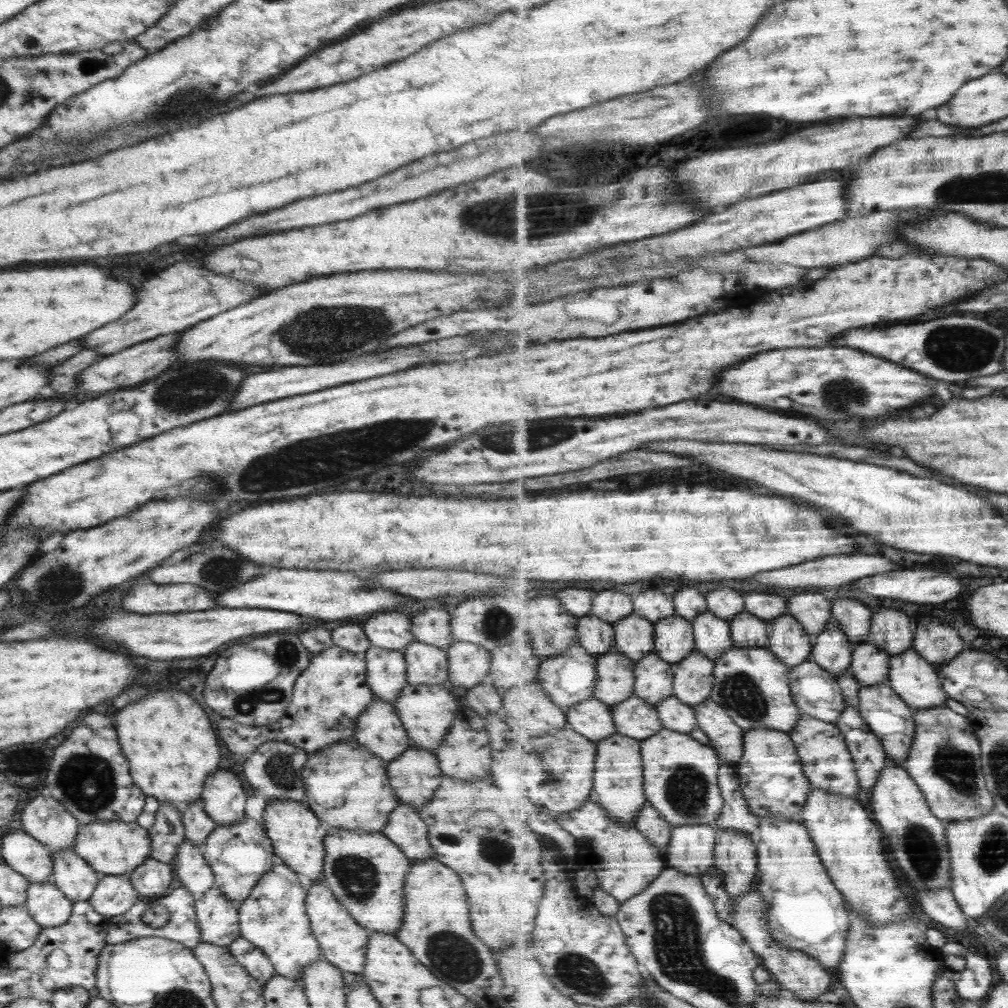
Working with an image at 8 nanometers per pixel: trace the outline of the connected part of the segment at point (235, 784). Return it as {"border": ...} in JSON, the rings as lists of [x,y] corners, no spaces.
{"border":[[[220,768],[208,777],[198,800],[216,825],[226,826],[244,819],[246,798],[242,781],[232,771]]]}

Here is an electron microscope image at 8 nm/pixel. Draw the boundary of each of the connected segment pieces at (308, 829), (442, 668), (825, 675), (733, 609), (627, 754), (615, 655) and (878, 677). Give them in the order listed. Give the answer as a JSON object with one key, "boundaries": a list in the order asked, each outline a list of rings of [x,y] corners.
{"boundaries":[[[[272,801],[264,810],[264,826],[268,838],[273,845],[273,853],[277,861],[288,866],[297,873],[306,886],[321,880],[324,865],[324,838],[330,833],[330,825],[320,821],[308,803],[297,801]]],[[[413,640],[403,651],[407,664],[407,682],[410,684],[438,684],[445,686],[446,680],[449,680],[447,669],[447,649],[430,646],[423,642]]],[[[809,659],[792,669],[794,698],[804,715],[837,723],[847,709],[847,702],[838,677]]],[[[719,587],[707,594],[709,610],[726,621],[732,621],[745,611],[745,599],[742,590],[730,589],[730,587]]],[[[618,732],[599,742],[595,794],[600,798],[602,807],[606,808],[606,813],[610,815],[612,821],[637,825],[636,821],[642,813],[642,808],[649,802],[645,791],[645,759],[642,740]]],[[[615,644],[613,650],[599,659],[597,664],[598,680],[595,696],[614,707],[632,698],[636,690],[637,663],[622,654]]],[[[870,641],[857,645],[852,673],[865,686],[889,682],[892,655]]]]}

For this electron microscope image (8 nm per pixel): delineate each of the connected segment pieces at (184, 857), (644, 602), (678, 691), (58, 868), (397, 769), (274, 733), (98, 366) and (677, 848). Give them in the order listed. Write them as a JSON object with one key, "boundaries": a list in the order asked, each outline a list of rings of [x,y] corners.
{"boundaries":[[[[184,840],[178,847],[172,860],[172,868],[176,870],[182,887],[188,890],[196,901],[214,887],[214,874],[203,856],[203,847],[194,845],[190,840]]],[[[644,587],[635,596],[635,614],[640,615],[652,622],[662,621],[677,614],[677,606],[674,597],[670,599],[657,587]]],[[[695,650],[677,666],[675,695],[686,704],[697,707],[714,695],[717,661]]],[[[72,847],[53,854],[53,872],[50,882],[54,883],[68,900],[87,901],[99,882],[100,874],[75,852]]],[[[417,746],[408,747],[384,767],[399,803],[419,811],[434,796],[442,777],[434,751]]],[[[212,714],[212,722],[218,726],[218,738],[220,742],[234,754],[244,754],[249,757],[254,750],[263,745],[268,740],[282,740],[280,725],[278,722],[271,721],[270,726],[244,726],[238,724],[236,720],[226,720],[222,716]]],[[[164,334],[160,338],[154,338],[150,342],[140,342],[136,346],[130,346],[118,354],[112,356],[104,356],[100,362],[96,362],[94,366],[86,368],[86,372],[80,374],[80,386],[76,392],[106,392],[112,390],[116,386],[124,388],[124,386],[134,386],[140,382],[146,382],[150,378],[158,376],[164,369],[167,369],[172,364],[176,363],[176,338],[182,334]]],[[[712,824],[674,828],[666,854],[668,867],[694,877],[708,875],[717,865],[717,832]]]]}

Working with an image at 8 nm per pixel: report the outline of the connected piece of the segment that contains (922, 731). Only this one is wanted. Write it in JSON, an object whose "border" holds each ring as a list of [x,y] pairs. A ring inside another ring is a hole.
{"border":[[[946,704],[916,710],[915,718],[917,737],[905,767],[917,779],[934,814],[945,823],[960,823],[980,819],[988,811],[994,811],[996,799],[987,786],[977,725]]]}

